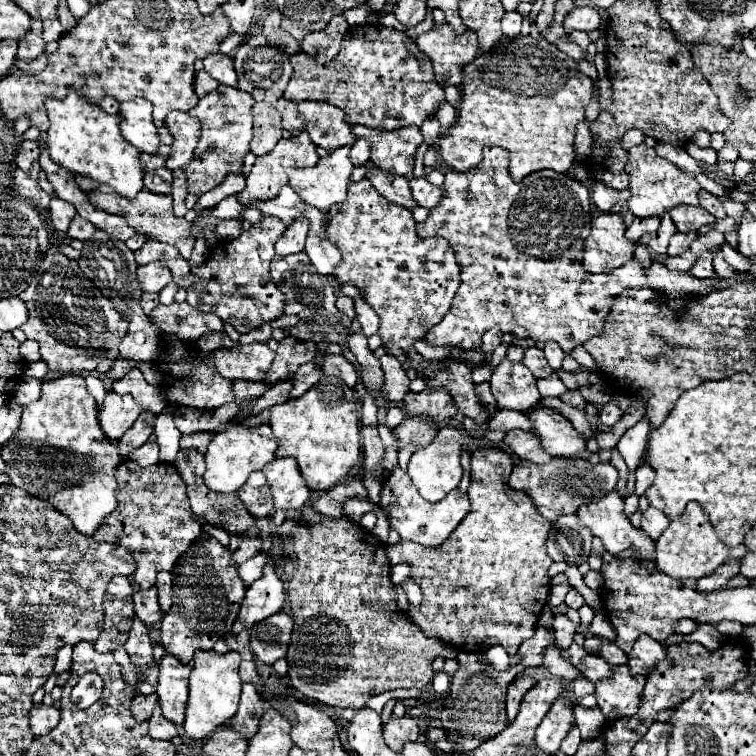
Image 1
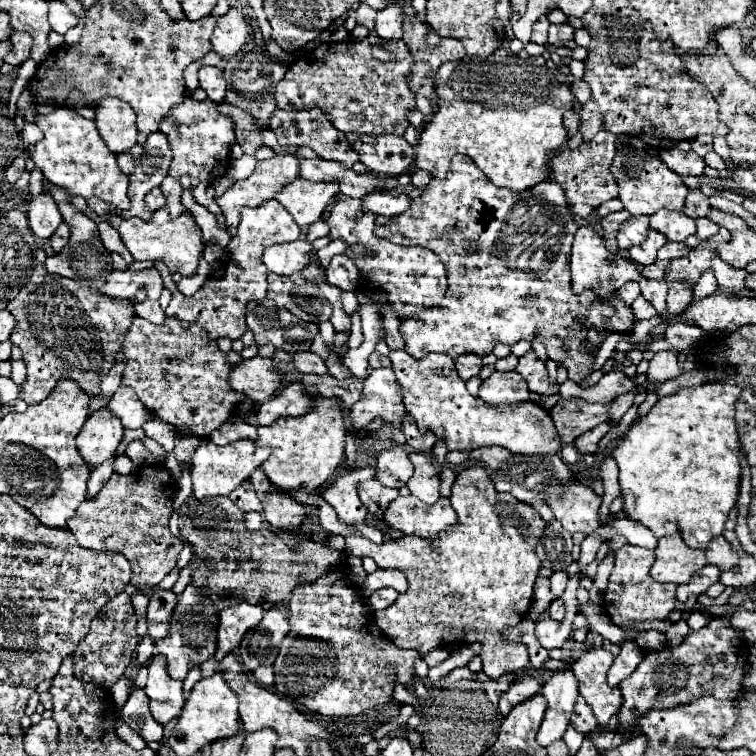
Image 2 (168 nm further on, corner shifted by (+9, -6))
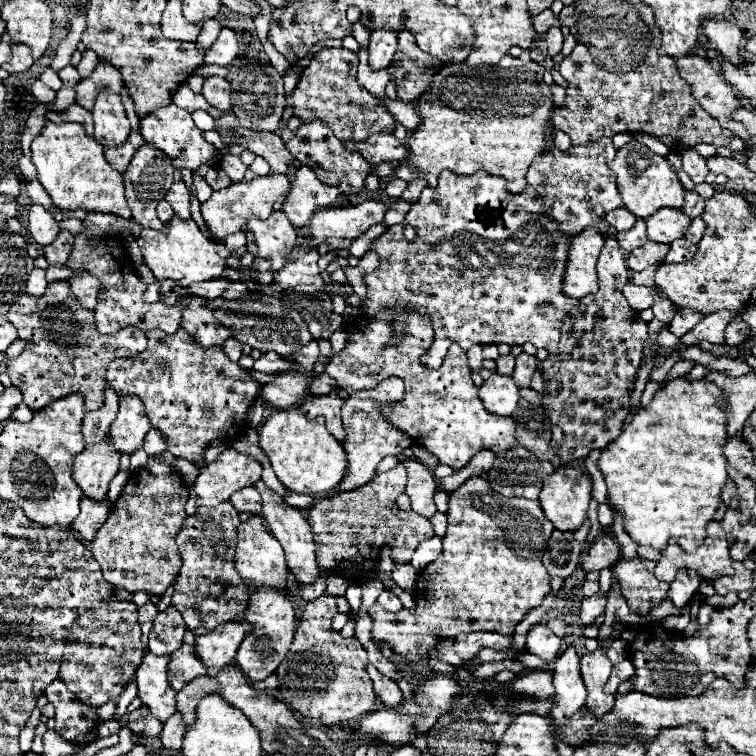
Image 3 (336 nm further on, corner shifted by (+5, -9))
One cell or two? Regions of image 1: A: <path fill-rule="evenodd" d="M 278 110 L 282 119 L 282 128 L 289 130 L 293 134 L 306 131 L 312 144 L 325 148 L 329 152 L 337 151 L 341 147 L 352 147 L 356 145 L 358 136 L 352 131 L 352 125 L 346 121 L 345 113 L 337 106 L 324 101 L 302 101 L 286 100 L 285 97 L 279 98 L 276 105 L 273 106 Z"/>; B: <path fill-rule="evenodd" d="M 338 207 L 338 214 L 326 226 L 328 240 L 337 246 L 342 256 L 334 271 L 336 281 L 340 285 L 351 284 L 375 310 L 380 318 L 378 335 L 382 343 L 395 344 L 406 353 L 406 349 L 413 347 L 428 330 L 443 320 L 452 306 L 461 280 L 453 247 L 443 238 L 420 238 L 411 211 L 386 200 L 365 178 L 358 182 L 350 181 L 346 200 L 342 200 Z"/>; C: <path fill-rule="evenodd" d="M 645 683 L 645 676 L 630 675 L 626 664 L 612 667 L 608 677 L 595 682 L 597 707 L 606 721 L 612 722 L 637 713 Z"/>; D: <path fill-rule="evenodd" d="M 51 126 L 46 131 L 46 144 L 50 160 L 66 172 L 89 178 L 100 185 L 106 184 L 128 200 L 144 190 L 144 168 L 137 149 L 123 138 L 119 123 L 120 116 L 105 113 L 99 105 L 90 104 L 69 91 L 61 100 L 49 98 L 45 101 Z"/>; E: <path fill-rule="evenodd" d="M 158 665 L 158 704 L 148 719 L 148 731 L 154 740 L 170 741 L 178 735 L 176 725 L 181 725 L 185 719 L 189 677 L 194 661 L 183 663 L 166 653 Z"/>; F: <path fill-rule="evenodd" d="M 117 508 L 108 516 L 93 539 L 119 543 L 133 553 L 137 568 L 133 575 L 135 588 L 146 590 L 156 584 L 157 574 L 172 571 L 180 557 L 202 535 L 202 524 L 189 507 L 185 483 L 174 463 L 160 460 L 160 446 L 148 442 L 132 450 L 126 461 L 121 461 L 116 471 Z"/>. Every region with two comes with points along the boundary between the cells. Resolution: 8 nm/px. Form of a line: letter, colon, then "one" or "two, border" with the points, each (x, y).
A: one
B: one
C: one
D: one
E: two, border (158, 702), (161, 712), (176, 724)
F: two, border (127, 459), (131, 459), (142, 467), (161, 461)

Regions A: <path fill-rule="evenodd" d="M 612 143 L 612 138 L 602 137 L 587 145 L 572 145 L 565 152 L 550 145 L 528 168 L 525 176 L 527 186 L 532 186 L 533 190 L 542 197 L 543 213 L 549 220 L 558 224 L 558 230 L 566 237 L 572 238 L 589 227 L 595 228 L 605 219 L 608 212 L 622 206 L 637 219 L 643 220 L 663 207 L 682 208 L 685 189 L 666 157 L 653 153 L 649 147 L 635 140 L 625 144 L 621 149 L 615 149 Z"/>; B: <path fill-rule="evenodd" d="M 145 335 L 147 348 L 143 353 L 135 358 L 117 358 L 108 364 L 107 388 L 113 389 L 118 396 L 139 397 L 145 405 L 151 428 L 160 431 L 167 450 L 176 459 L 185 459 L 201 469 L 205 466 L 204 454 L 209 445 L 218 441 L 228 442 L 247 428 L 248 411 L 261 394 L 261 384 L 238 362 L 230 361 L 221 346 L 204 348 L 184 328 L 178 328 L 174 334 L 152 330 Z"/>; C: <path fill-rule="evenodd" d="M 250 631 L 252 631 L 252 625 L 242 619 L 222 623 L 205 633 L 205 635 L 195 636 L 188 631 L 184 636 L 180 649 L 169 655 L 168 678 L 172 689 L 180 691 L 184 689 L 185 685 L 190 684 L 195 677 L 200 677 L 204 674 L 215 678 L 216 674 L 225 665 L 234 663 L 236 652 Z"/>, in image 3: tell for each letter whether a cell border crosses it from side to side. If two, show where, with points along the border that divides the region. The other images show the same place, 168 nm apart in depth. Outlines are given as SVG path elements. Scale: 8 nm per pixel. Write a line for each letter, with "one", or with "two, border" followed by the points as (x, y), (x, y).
A: two, border (617, 149), (613, 157), (606, 164), (615, 174), (616, 187), (623, 205)
B: one
C: two, border (196, 636), (194, 639), (195, 655), (205, 666), (206, 673)

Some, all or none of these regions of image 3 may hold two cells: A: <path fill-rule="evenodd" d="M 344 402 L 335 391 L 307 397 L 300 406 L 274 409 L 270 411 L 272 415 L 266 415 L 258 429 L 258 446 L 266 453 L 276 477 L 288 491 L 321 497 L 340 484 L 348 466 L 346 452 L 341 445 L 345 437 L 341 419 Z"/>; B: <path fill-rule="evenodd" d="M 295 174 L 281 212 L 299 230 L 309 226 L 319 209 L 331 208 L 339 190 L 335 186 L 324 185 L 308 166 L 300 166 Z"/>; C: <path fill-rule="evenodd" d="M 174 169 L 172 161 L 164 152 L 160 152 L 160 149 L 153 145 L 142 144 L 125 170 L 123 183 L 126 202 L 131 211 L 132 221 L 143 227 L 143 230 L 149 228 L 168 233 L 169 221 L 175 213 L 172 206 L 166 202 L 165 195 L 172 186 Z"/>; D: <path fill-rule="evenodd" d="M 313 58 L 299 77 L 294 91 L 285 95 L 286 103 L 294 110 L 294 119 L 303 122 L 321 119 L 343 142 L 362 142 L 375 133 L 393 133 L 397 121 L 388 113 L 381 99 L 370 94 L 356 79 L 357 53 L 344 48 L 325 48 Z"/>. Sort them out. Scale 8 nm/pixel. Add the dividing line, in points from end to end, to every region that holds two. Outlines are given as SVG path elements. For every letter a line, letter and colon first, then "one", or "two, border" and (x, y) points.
A: two, border (299, 406), (309, 418), (313, 418), (318, 414), (321, 415), (330, 433), (340, 442)
B: one
C: two, border (164, 199), (157, 204), (156, 215), (167, 225)
D: one

